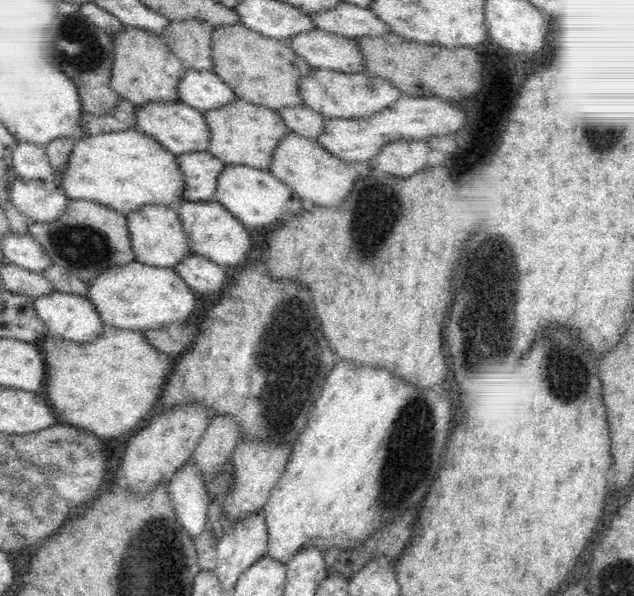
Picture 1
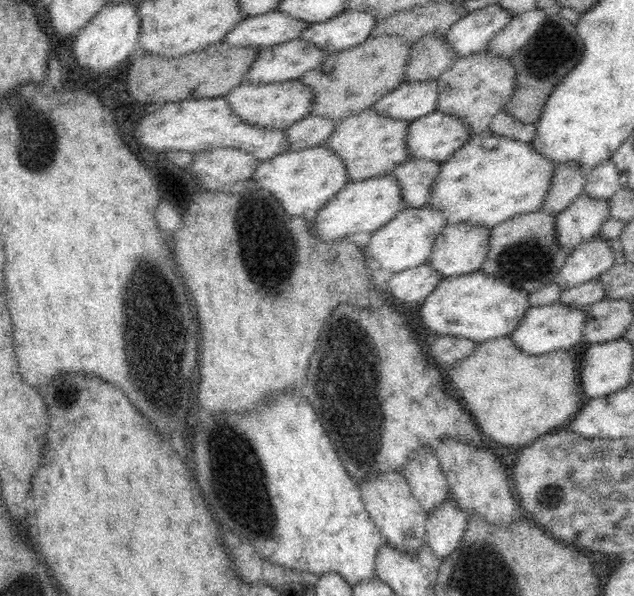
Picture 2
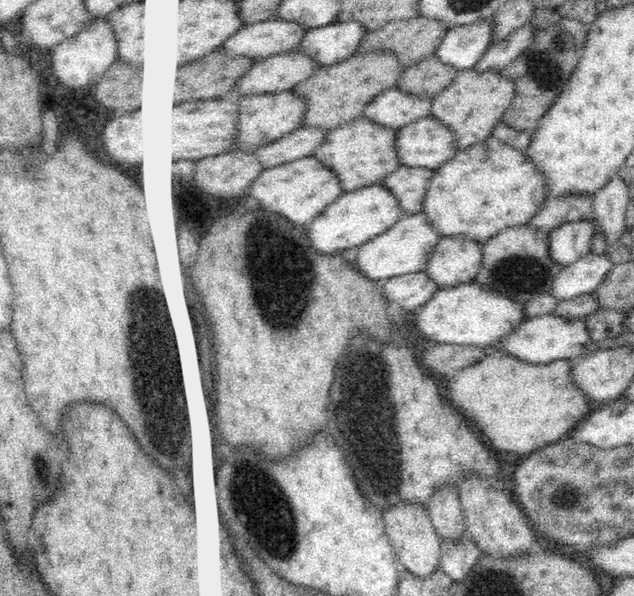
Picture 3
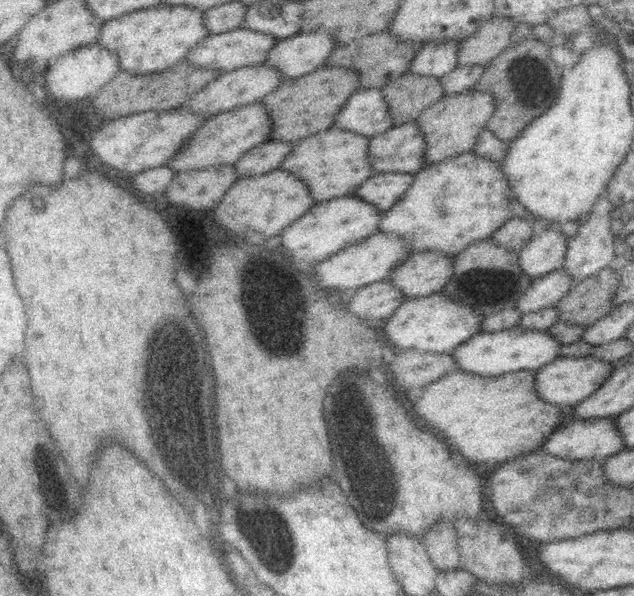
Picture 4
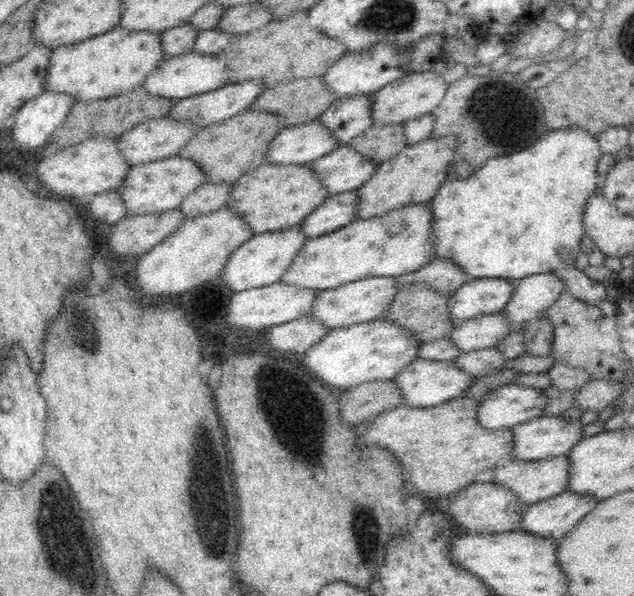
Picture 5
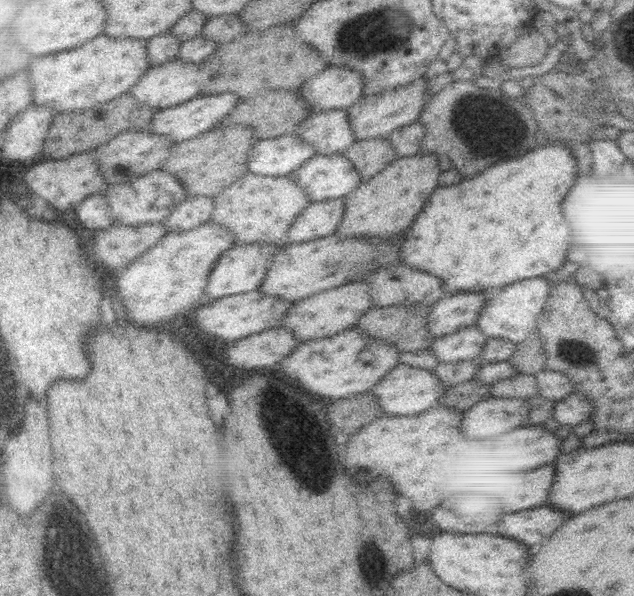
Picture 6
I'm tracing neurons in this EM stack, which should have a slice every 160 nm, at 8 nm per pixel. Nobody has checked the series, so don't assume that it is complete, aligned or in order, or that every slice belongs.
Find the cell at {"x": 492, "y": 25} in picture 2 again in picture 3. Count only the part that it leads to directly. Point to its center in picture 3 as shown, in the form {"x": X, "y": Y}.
{"x": 462, "y": 47}

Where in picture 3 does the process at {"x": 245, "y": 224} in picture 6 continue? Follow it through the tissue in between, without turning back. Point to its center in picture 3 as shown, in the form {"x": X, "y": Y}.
{"x": 362, "y": 154}

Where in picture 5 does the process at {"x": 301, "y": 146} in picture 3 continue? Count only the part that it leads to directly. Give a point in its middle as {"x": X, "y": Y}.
{"x": 210, "y": 198}

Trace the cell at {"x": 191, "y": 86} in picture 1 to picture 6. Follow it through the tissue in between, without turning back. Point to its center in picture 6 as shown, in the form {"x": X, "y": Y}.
{"x": 278, "y": 156}

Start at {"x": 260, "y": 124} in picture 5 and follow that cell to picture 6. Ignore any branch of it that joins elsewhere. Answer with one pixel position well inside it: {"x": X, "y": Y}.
{"x": 207, "y": 165}

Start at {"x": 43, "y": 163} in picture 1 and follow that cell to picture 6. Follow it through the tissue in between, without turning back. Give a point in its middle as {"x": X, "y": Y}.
{"x": 515, "y": 313}

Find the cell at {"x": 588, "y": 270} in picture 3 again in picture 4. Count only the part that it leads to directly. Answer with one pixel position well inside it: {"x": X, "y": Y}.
{"x": 546, "y": 291}

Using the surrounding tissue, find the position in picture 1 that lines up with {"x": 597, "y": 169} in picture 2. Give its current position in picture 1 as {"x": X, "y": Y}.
{"x": 36, "y": 169}

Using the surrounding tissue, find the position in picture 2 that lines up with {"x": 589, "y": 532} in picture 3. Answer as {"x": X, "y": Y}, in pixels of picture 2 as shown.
{"x": 576, "y": 533}

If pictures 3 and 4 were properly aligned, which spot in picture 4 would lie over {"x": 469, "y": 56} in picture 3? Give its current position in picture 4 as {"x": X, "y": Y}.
{"x": 462, "y": 56}

